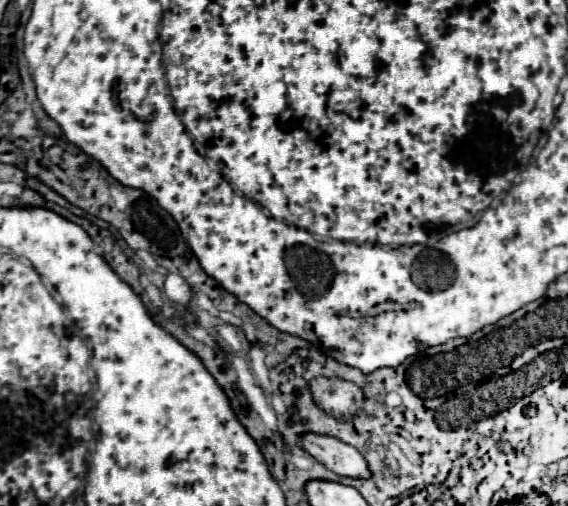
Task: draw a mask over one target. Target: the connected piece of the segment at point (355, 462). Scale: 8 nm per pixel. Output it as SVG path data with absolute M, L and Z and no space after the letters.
M304 434L302 446L310 456L314 456L320 464L324 464L328 470L332 470L338 476L348 476L348 478L372 476L364 456L354 446L348 446L338 438Z

